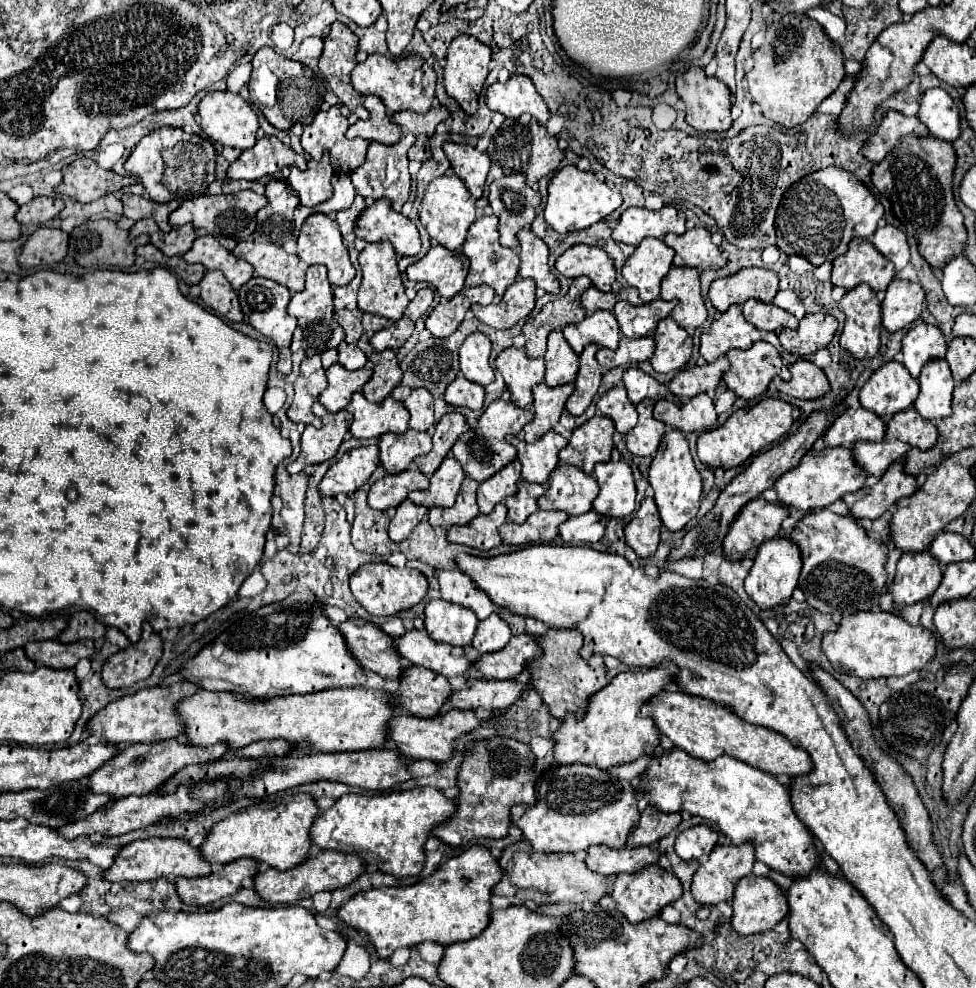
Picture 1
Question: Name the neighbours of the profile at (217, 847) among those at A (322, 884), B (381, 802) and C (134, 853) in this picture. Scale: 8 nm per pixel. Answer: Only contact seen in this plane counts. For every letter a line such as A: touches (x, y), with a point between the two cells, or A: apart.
A: touches (288, 868)
B: touches (311, 827)
C: touches (203, 857)

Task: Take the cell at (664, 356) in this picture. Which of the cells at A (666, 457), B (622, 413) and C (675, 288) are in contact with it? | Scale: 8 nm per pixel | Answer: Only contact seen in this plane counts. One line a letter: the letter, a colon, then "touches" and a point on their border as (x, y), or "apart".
A: apart
B: apart
C: touches (679, 324)

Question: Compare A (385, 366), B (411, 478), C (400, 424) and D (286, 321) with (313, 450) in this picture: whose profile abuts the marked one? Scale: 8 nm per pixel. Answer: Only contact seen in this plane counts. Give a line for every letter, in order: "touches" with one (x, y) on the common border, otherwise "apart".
A: apart
B: apart
C: touches (351, 421)
D: apart

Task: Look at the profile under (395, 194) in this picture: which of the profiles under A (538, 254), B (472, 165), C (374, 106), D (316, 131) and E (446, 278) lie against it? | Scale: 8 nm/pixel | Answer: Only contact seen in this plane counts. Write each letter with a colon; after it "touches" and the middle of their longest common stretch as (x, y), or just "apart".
A: apart
B: apart
C: touches (387, 144)
D: touches (362, 162)
E: apart

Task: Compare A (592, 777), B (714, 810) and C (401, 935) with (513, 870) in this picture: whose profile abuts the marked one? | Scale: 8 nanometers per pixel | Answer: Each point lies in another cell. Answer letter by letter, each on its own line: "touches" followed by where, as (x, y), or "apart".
A: touches (548, 852)
B: apart
C: touches (501, 877)

